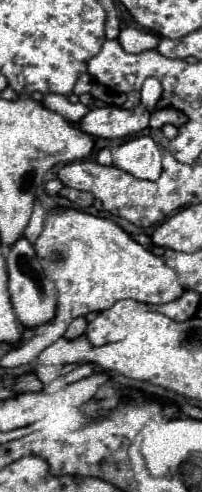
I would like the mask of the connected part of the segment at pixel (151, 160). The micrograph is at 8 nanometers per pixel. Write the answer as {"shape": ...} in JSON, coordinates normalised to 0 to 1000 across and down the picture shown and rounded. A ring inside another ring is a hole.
{"shape":[[[733,276],[653,280],[594,297],[545,301],[554,337],[703,362],[703,366],[782,366],[802,350],[802,309],[782,293]]]}

